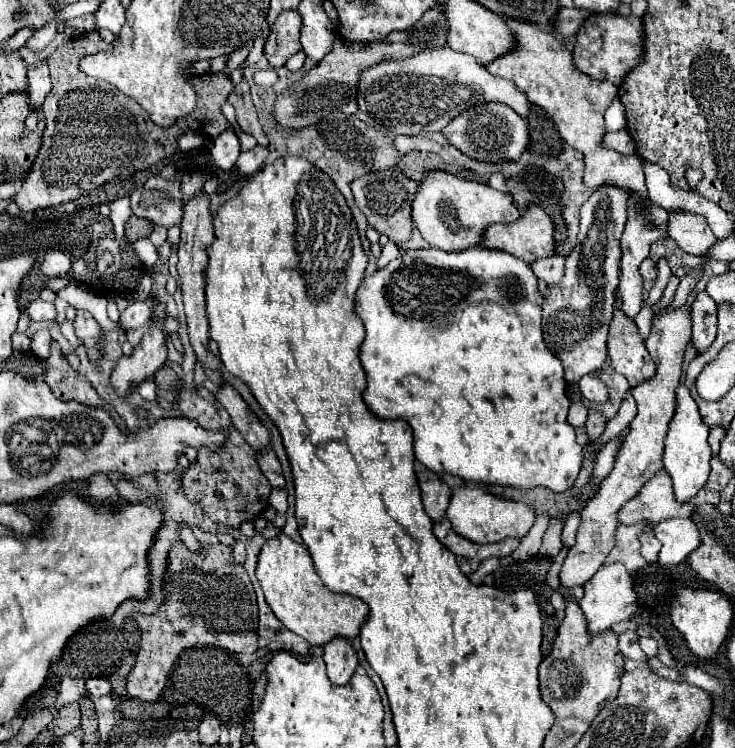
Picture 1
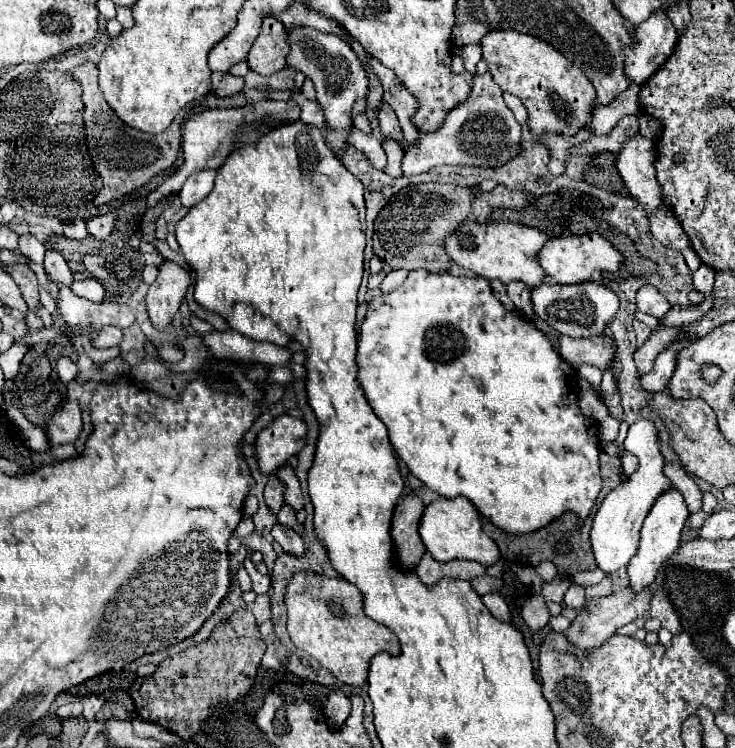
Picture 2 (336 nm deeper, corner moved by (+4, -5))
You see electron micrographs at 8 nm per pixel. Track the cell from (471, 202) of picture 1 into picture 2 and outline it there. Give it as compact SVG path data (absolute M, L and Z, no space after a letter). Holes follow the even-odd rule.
M492 221L490 225L464 223L460 231L450 235L446 241L448 241L446 253L452 257L456 265L466 267L490 281L492 279L498 279L502 283L520 281L530 289L534 289L546 279L546 271L538 263L538 253L546 245L548 235L538 229L510 223L510 221Z

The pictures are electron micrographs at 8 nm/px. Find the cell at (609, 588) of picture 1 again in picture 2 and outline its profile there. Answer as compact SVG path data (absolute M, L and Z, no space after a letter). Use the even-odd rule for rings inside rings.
M642 417L636 419L628 429L628 437L624 441L624 447L626 447L626 451L630 451L638 457L638 461L640 461L638 469L632 475L628 475L614 491L610 491L604 497L602 505L598 507L598 513L594 515L594 523L592 523L592 531L590 531L594 557L596 557L598 567L604 573L612 573L612 571L628 565L628 561L636 555L640 527L642 527L642 521L646 519L650 507L664 491L674 487L672 481L664 475L666 459L660 453L658 429L656 429L654 421L642 419Z

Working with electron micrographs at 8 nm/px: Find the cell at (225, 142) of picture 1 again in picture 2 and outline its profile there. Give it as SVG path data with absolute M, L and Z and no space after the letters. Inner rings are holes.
M200 171L188 177L188 181L184 183L182 191L180 191L180 201L184 207L194 207L196 203L200 203L214 187L214 177L216 171Z

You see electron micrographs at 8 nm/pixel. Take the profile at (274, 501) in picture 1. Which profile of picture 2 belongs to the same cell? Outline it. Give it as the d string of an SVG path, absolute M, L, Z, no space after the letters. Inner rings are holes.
M276 523L274 529L272 529L272 535L274 535L274 541L280 543L280 547L284 549L284 553L290 553L294 557L304 557L304 553L306 553L304 541L292 529Z

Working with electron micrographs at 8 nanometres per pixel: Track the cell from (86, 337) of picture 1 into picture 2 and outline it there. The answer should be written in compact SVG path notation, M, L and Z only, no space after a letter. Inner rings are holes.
M52 249L46 251L46 255L44 255L44 269L54 281L58 281L58 283L62 283L66 287L70 287L70 283L74 281L66 259L58 251L52 251Z

